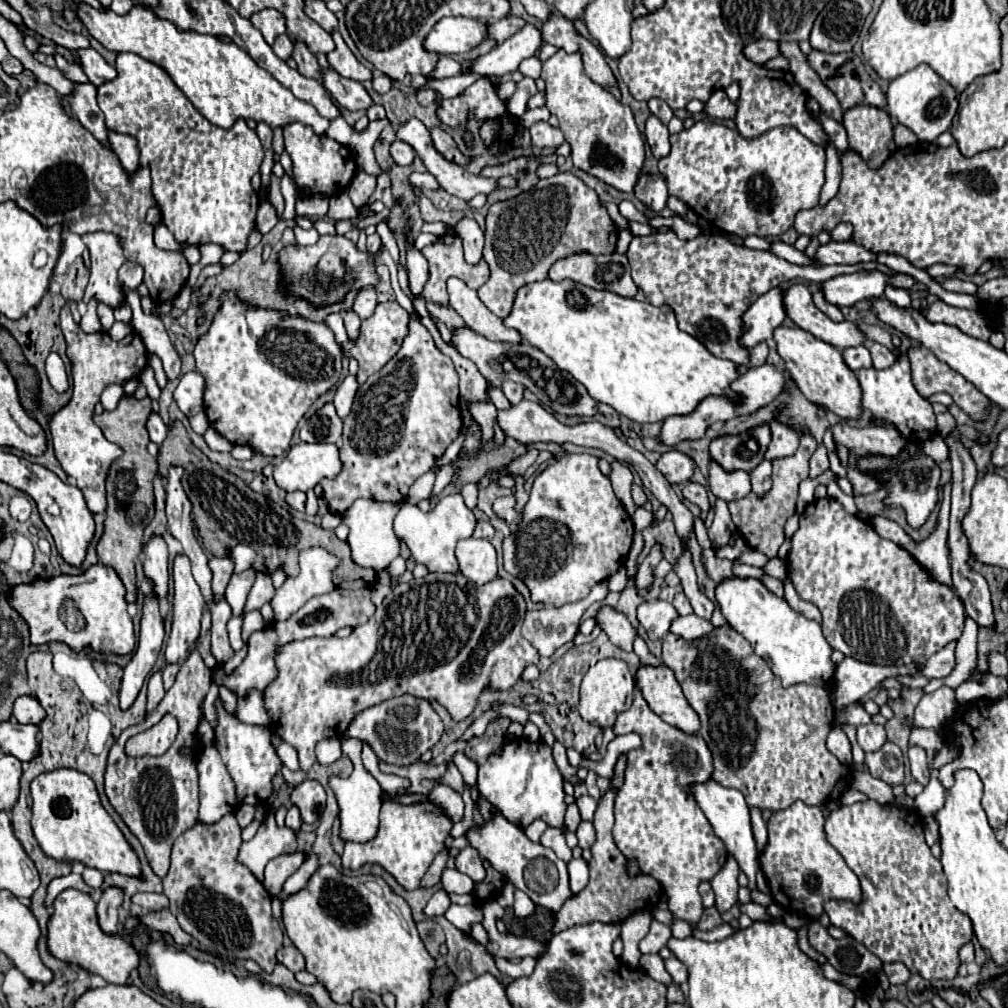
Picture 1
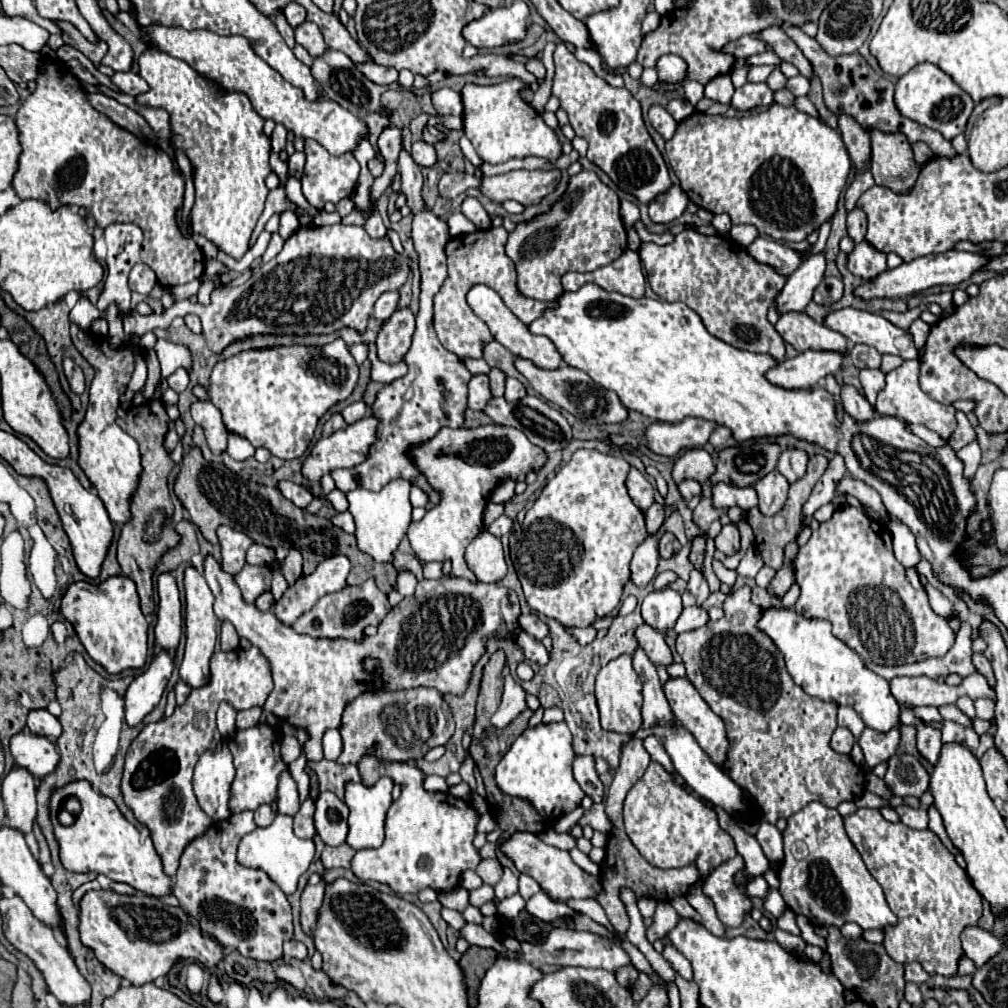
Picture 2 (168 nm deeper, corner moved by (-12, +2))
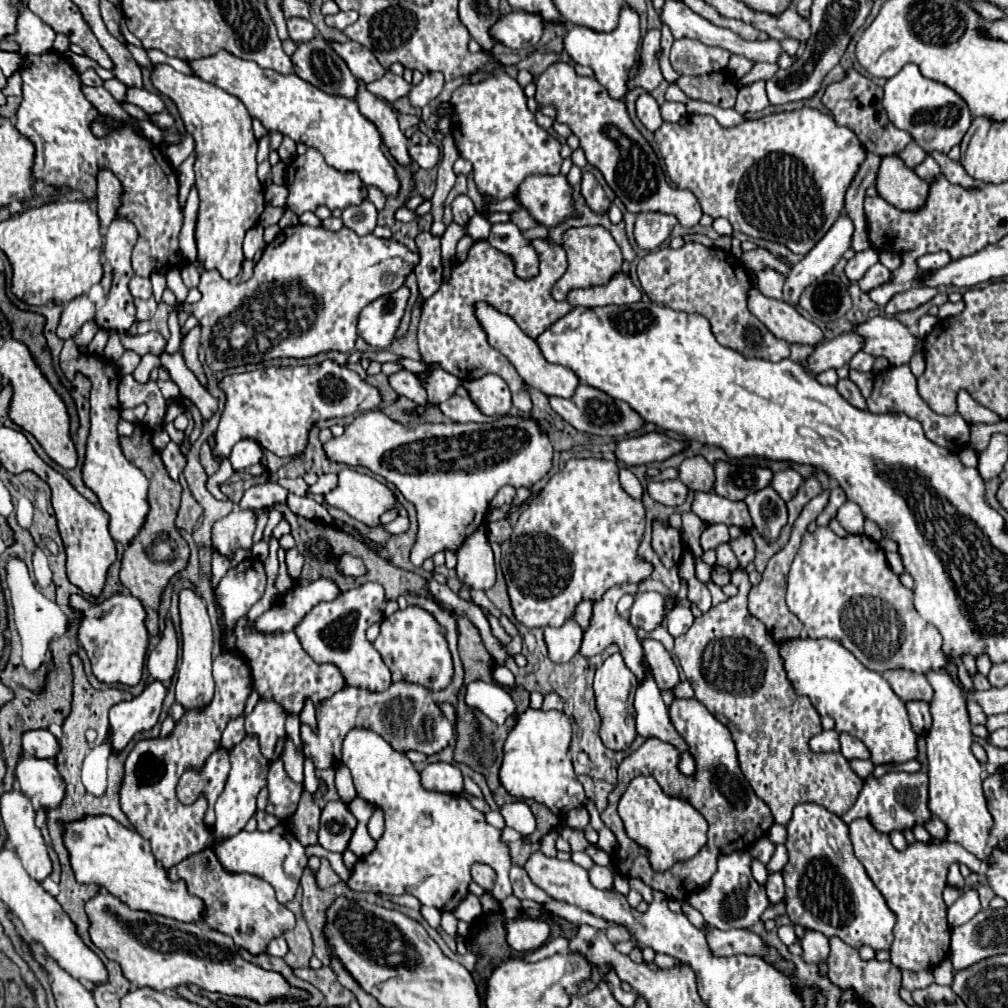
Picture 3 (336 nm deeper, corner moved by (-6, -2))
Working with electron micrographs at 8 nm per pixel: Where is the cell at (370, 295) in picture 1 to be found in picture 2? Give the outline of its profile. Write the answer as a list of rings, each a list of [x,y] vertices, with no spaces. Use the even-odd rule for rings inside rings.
[[[384,292],[384,294],[376,300],[376,304],[374,304],[374,314],[372,314],[372,316],[374,316],[376,320],[380,320],[380,322],[388,320],[388,318],[396,312],[398,300],[400,300],[400,294],[398,294],[398,292]]]

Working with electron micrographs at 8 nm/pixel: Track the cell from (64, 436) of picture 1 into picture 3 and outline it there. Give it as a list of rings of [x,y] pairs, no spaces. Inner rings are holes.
[[[72,338],[64,342],[62,354],[60,354],[60,364],[70,366],[70,370],[74,370],[74,372],[82,372],[92,382],[90,432],[88,432],[88,440],[86,440],[86,460],[82,466],[82,480],[98,496],[100,506],[110,516],[112,538],[116,542],[128,546],[128,542],[142,528],[144,518],[148,514],[148,502],[146,502],[148,480],[134,464],[130,464],[124,458],[120,444],[118,444],[116,424],[120,420],[120,404],[118,404],[118,380],[114,380],[116,372],[114,372],[114,368],[110,368],[110,364],[106,364],[98,356],[80,354]]]

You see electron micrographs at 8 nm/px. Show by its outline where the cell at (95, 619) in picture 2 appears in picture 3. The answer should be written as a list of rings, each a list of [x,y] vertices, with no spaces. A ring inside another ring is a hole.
[[[118,592],[106,598],[104,602],[90,602],[80,594],[70,596],[70,606],[80,612],[80,626],[78,626],[78,640],[86,650],[92,672],[100,682],[106,684],[128,684],[134,686],[142,678],[144,656],[148,646],[148,630],[144,626],[146,612],[132,594]]]

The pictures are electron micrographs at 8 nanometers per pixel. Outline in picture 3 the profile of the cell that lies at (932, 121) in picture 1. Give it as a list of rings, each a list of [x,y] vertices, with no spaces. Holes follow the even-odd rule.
[[[906,64],[896,76],[892,76],[884,86],[884,108],[892,124],[900,130],[912,134],[914,142],[926,152],[938,150],[948,154],[952,146],[960,144],[966,134],[972,116],[966,102],[946,84],[922,76],[916,64]]]

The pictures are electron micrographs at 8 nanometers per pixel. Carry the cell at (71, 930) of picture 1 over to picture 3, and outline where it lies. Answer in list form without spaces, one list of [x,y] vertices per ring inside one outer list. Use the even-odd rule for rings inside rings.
[[[96,894],[88,900],[86,914],[90,920],[90,940],[106,954],[108,960],[120,964],[124,978],[134,986],[172,990],[176,986],[196,984],[198,988],[210,992],[244,996],[256,1002],[268,1002],[280,996],[302,1000],[308,996],[304,990],[288,986],[280,974],[262,970],[260,966],[242,960],[238,948],[232,944],[232,938],[208,928],[204,922],[180,922],[174,918],[132,910],[112,894]]]

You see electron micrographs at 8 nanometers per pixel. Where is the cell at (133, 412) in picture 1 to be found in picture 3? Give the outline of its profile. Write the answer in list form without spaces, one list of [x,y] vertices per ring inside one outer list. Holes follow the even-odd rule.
[[[136,424],[132,436],[120,436],[120,446],[122,446],[124,456],[134,466],[138,466],[150,482],[150,488],[148,488],[150,512],[144,520],[144,526],[136,534],[136,538],[124,550],[122,568],[120,568],[120,582],[124,584],[124,588],[128,588],[128,592],[132,596],[136,596],[142,602],[142,606],[146,610],[146,628],[154,636],[154,634],[158,634],[160,594],[162,594],[164,586],[168,584],[168,580],[176,572],[186,568],[186,562],[188,562],[188,556],[190,556],[186,540],[180,536],[178,528],[174,526],[176,510],[180,506],[182,486],[168,476],[168,472],[166,472],[166,468],[160,460],[158,450],[152,446],[152,436],[142,424]]]

